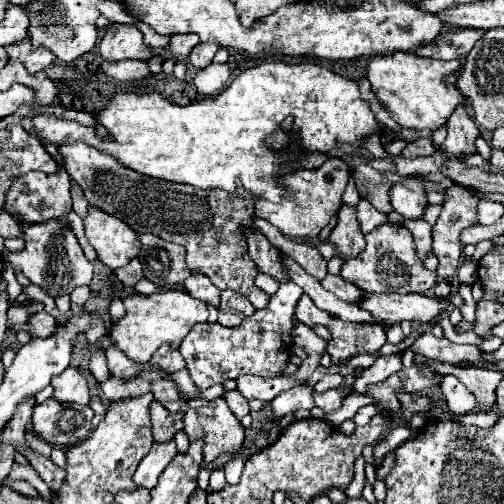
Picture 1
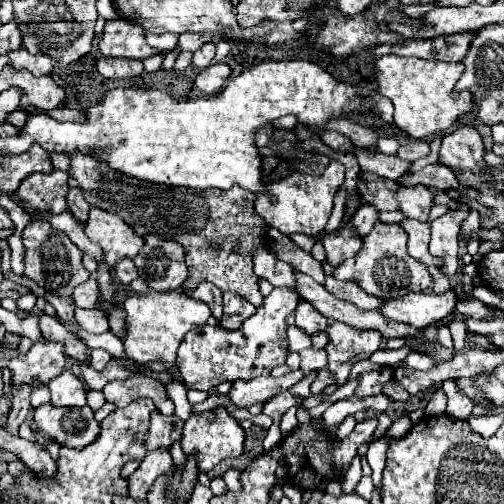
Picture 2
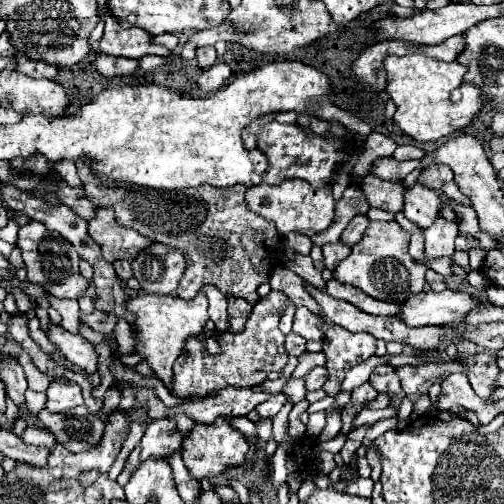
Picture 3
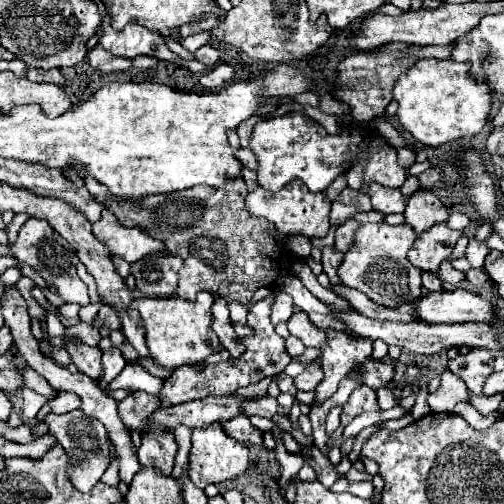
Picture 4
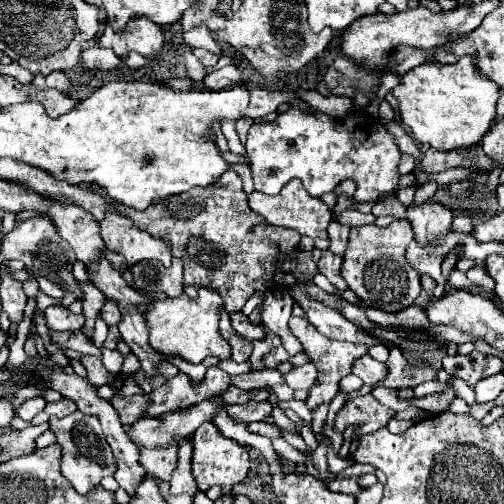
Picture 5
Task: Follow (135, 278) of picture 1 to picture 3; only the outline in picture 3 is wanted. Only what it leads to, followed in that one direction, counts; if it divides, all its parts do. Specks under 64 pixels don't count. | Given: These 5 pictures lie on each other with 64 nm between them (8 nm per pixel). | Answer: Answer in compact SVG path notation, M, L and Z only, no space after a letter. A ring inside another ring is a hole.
M116 260L114 270L116 270L116 274L118 274L118 278L120 278L122 282L126 282L126 280L130 280L130 278L134 276L132 266L130 266L130 262L128 262L128 260Z

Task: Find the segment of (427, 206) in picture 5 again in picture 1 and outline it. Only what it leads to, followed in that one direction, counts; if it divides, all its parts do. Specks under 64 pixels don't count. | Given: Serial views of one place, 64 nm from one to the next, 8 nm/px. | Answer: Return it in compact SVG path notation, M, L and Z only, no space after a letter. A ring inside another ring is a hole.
M406 176L390 188L390 204L404 218L420 218L424 214L424 206L428 204L424 192L426 190L418 178Z

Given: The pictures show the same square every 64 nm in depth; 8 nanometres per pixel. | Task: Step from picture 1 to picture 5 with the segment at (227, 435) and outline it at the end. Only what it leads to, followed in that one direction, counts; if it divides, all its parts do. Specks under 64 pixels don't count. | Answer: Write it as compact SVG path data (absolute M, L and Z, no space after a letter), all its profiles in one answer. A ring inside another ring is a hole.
M208 422L202 424L194 434L192 434L192 476L202 492L206 492L210 486L234 486L246 478L248 472L248 450L240 446L238 442L226 438L220 434L220 430Z

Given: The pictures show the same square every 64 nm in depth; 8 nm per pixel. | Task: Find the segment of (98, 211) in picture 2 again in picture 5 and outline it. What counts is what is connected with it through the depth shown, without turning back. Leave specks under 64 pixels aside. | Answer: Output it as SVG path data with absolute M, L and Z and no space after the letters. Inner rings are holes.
M106 212L106 218L100 222L100 236L108 250L122 254L130 266L142 260L160 260L164 266L170 266L170 246L136 228L128 218L116 212Z

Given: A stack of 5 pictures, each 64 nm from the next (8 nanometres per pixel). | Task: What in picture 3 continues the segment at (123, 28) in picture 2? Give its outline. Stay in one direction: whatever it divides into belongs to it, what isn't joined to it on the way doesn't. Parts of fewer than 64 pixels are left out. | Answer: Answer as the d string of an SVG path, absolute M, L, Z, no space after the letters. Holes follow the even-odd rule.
M110 14L102 16L102 20L106 22L106 26L104 26L104 36L100 40L100 52L112 56L136 58L136 60L148 54L156 54L164 58L170 56L170 50L152 44L152 36L142 28L122 28L122 24Z

